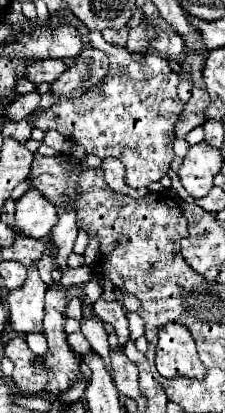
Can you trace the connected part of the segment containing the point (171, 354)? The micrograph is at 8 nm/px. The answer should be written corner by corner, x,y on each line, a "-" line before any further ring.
167,322
159,330
155,366
159,374
165,378
173,378
181,374
201,378
205,374
205,368
195,352
193,338
179,322

